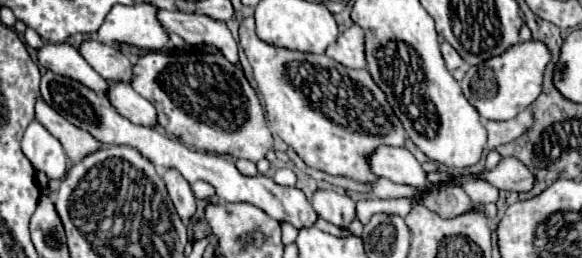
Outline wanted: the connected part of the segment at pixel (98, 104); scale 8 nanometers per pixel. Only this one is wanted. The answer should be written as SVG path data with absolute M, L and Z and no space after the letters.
M46 71L42 75L42 81L40 81L40 91L42 91L42 99L54 111L58 111L72 125L92 133L98 141L102 141L106 145L110 145L110 143L130 145L130 147L138 149L144 157L148 157L156 167L160 167L160 169L172 169L172 167L178 169L188 183L194 183L194 181L200 181L200 179L208 181L216 189L218 199L222 199L226 203L238 203L240 201L240 203L256 205L264 213L268 213L272 219L288 221L298 229L312 227L314 221L318 219L316 211L312 209L310 201L304 197L304 193L300 189L276 185L270 177L264 177L264 175L246 177L246 175L238 173L234 163L224 159L222 155L210 155L210 153L194 151L194 149L186 147L182 141L172 139L164 133L158 133L158 129L152 129L152 127L146 127L146 125L136 125L136 123L128 121L126 117L118 115L114 111L114 107L110 105L110 101L106 99L106 95L94 93L92 89L88 89L86 85L82 85L82 83L70 79L70 77L62 77L58 73Z

